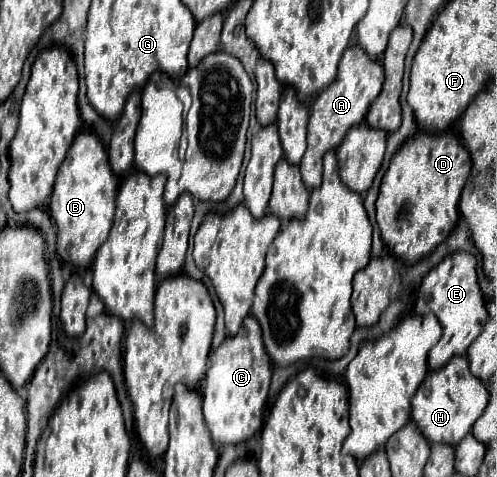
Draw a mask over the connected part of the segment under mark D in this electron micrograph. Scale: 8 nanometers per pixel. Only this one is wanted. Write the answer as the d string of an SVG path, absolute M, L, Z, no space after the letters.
M419 133L411 141L407 141L407 145L403 145L401 151L393 157L383 177L379 199L377 199L377 225L385 245L399 259L407 263L417 263L449 237L451 229L459 219L459 195L463 191L469 171L471 171L469 153L459 143L459 139L451 133L441 133L441 135Z

